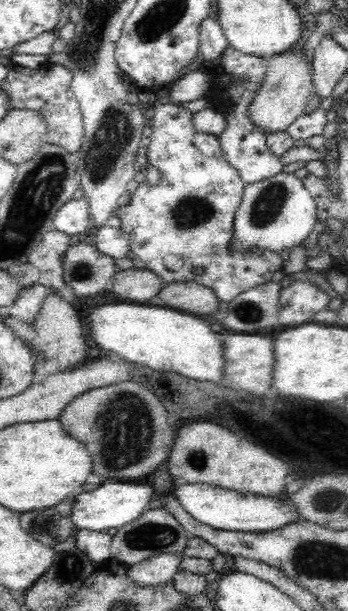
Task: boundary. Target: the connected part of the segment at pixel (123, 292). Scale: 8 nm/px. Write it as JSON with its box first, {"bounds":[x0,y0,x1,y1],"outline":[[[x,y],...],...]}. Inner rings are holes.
{"bounds":[111,267,163,304],"outline":[[[135,267],[116,272],[111,280],[112,290],[119,296],[119,302],[139,302],[145,304],[155,298],[161,288],[163,280],[151,270],[139,270]]]}

